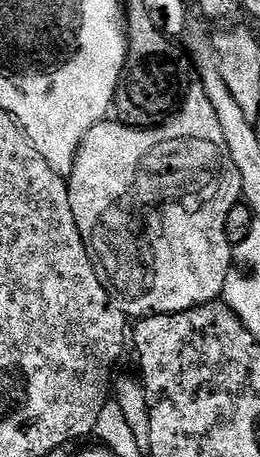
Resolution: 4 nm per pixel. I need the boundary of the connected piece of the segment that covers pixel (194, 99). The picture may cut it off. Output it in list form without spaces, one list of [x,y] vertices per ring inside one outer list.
[[[189,85],[176,113],[155,126],[137,128],[125,126],[119,120],[105,120],[90,128],[76,153],[74,168],[72,173],[67,175],[66,181],[70,196],[70,212],[74,212],[78,232],[82,232],[82,240],[98,272],[98,280],[104,282],[108,295],[112,297],[112,303],[129,319],[139,320],[159,314],[186,312],[195,306],[215,302],[223,295],[226,272],[230,272],[232,267],[234,249],[226,240],[226,216],[230,208],[234,208],[241,201],[242,176],[238,176],[238,168],[234,168],[234,160],[230,160],[230,148],[226,148],[226,139],[222,137],[222,127],[214,113],[214,104],[210,104],[210,96],[206,96],[203,86]]]

